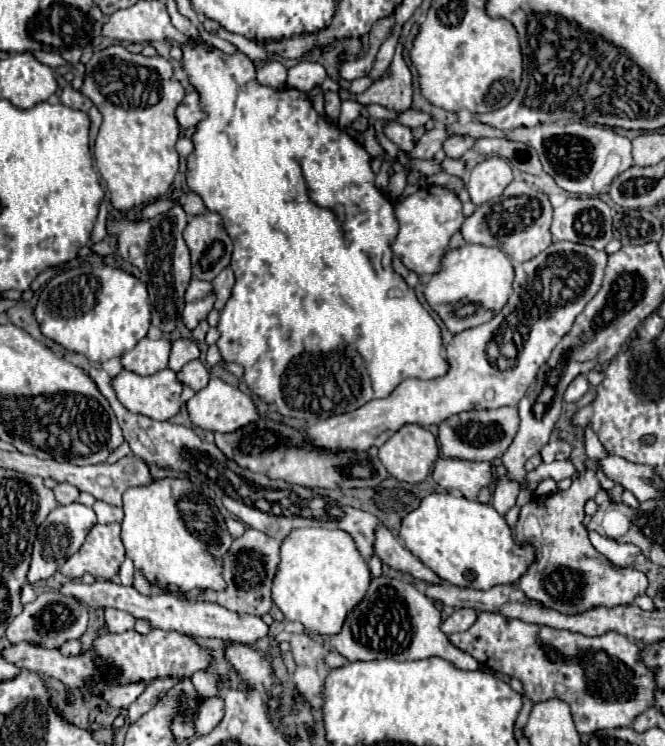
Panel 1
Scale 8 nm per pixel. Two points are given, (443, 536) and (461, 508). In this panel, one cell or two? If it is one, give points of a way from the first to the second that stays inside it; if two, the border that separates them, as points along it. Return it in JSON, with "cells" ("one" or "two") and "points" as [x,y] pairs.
{"cells":"one","points":[[451,537]]}

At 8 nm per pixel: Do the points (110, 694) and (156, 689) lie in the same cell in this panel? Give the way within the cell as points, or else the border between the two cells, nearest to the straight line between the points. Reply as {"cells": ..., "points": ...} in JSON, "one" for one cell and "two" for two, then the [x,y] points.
{"cells":"two","points":[[127,709],[132,705],[132,702],[135,702],[136,698],[139,698],[140,694],[144,692],[145,683]]}

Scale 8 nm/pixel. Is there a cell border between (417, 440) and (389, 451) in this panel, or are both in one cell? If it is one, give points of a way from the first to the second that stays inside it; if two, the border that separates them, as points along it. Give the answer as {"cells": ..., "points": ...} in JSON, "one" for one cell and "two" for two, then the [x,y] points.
{"cells":"one","points":[[401,446]]}

